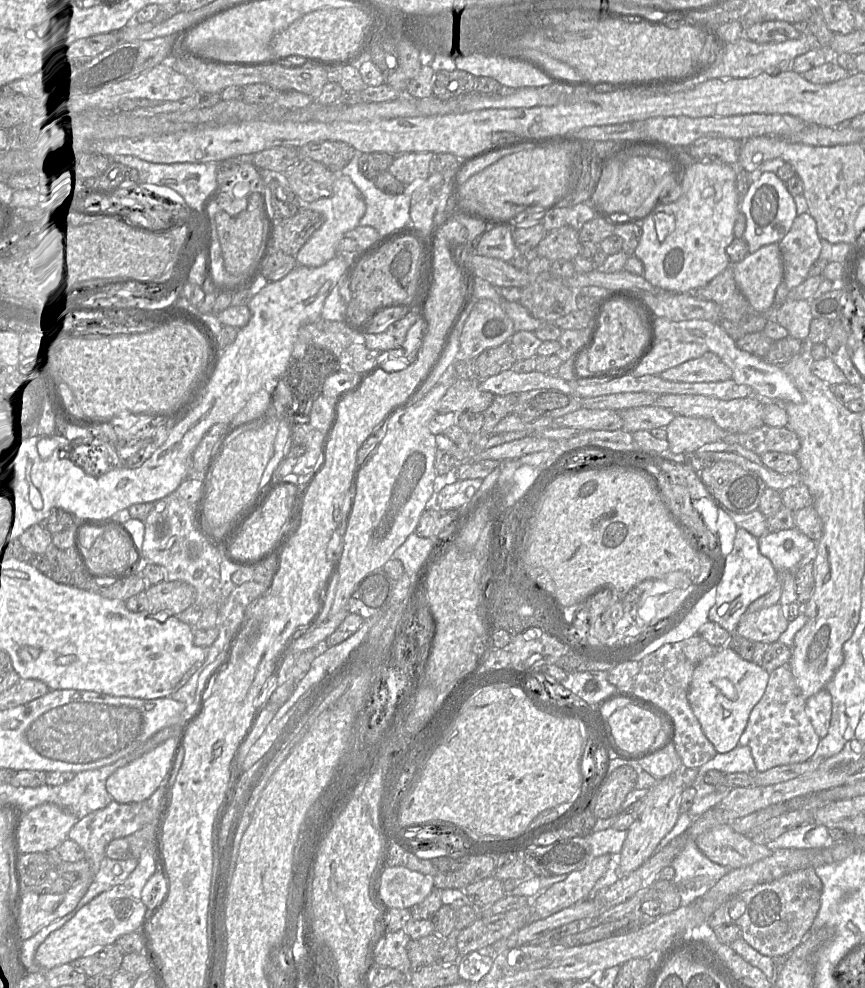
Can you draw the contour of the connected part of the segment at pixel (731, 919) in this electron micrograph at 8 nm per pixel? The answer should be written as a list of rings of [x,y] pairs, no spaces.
[[[812,866],[799,869],[790,873],[787,873],[773,881],[756,885],[750,889],[744,890],[729,899],[727,899],[724,903],[722,903],[709,917],[707,921],[707,925],[715,929],[718,926],[725,924],[735,924],[740,927],[742,931],[742,938],[754,949],[756,949],[759,953],[772,957],[775,960],[780,960],[786,958],[805,938],[808,931],[811,929],[815,918],[817,917],[820,905],[821,905],[821,897],[822,897],[822,882],[820,878],[817,876],[815,872],[815,868]]]

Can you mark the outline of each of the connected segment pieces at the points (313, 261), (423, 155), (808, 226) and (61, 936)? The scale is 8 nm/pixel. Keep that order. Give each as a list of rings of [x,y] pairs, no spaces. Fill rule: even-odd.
[[[343,174],[336,175],[334,189],[329,197],[306,203],[304,207],[317,211],[324,216],[323,224],[312,234],[295,256],[298,265],[308,267],[322,266],[338,255],[339,242],[348,231],[359,226],[360,220],[366,212],[363,195],[352,180]]]
[[[409,152],[394,155],[388,171],[405,185],[426,179],[431,174],[433,154],[431,152]]]
[[[810,214],[796,216],[778,246],[783,263],[783,283],[792,290],[807,279],[808,271],[822,248],[816,222]]]
[[[147,823],[133,833],[146,841],[136,868],[124,882],[96,896],[68,922],[46,937],[35,952],[35,971],[48,971],[60,965],[72,963],[96,947],[114,944],[117,938],[123,934],[140,931],[150,913],[142,902],[141,892],[148,879],[157,870],[157,862],[152,848],[152,832],[153,823]]]

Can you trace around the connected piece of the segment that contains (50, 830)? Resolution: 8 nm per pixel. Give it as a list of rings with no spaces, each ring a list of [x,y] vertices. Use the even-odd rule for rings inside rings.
[[[43,804],[25,813],[18,832],[19,854],[57,849],[79,819],[55,804]]]

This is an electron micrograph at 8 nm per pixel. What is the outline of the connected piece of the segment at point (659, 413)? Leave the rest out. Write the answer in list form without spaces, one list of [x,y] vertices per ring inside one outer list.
[[[656,405],[633,407],[619,413],[622,429],[630,433],[639,430],[650,431],[659,427],[666,428],[675,417],[670,410]]]

